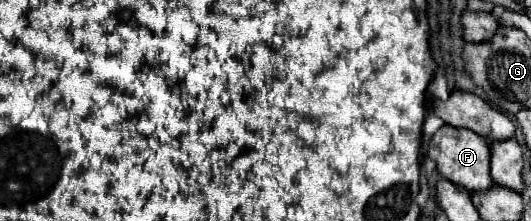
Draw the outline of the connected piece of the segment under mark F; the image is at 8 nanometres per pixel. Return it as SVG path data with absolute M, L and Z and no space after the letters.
M444 125L430 141L428 157L438 163L438 173L448 181L468 189L468 191L488 191L494 187L494 179L490 175L490 145L486 139L470 133L470 129L456 129Z

